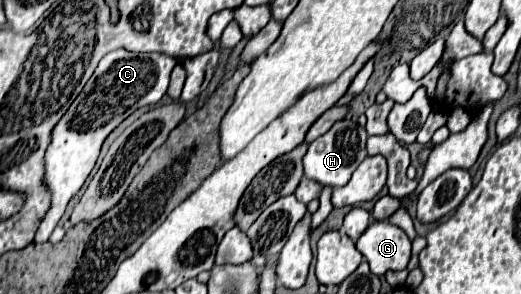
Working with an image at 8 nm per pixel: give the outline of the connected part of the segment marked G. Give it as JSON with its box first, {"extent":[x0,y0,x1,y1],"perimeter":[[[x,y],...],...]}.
{"extent":[356,220,410,276],"perimeter":[[[372,220],[356,240],[356,248],[376,276],[384,276],[386,270],[404,270],[410,260],[410,238],[388,220]]]}

